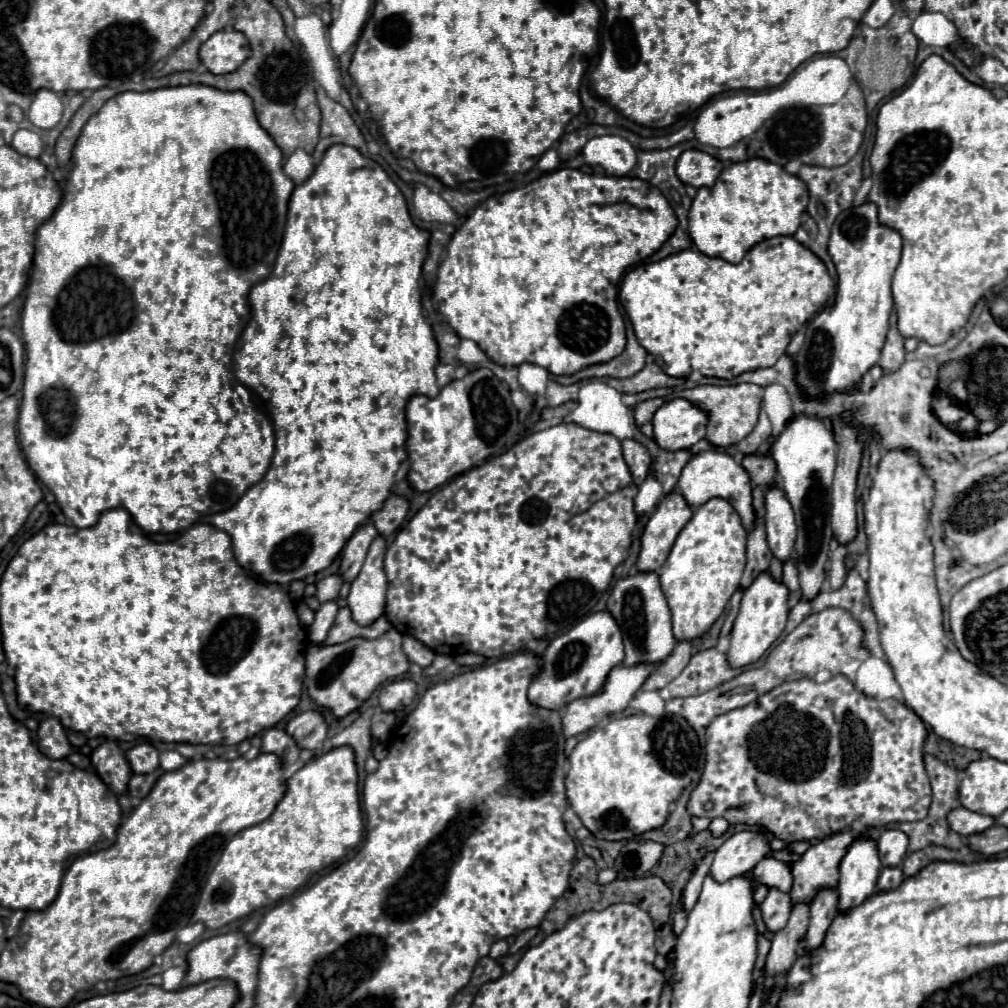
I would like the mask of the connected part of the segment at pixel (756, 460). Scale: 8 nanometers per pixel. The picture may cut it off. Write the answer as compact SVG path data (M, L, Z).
M744 456L742 466L750 474L752 484L764 484L766 488L776 486L776 462L770 456Z

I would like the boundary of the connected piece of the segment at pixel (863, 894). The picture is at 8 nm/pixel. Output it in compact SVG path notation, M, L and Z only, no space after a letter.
M870 836L854 840L846 856L840 862L838 882L838 912L860 906L876 892L876 880L880 876L880 858L876 840Z

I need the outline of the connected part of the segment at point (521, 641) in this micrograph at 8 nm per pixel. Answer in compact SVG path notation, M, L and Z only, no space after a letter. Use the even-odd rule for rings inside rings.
M558 424L534 434L528 434L520 442L516 442L510 450L500 454L498 458L486 462L484 466L472 468L454 480L450 480L446 486L436 490L432 498L414 514L414 518L398 532L396 540L388 546L386 556L384 556L384 570L388 576L388 594L386 594L386 618L390 624L402 632L418 638L424 642L428 648L432 648L438 654L448 654L454 656L454 646L456 652L476 652L486 658L500 658L506 654L514 654L520 648L524 648L530 640L538 640L544 636L554 636L566 632L566 628L576 626L576 622L584 620L588 612L596 606L600 596L606 592L614 568L626 558L628 546L632 540L632 530L636 524L636 514L634 514L634 496L638 488L632 484L628 464L622 458L620 450L620 440L614 438L612 434L600 434L586 430L578 424ZM448 500L456 500L456 506L452 510L446 508Z

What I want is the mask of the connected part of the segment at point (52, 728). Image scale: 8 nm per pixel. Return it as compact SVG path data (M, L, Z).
M46 718L38 728L38 746L48 758L66 758L72 752L66 730L58 718Z

